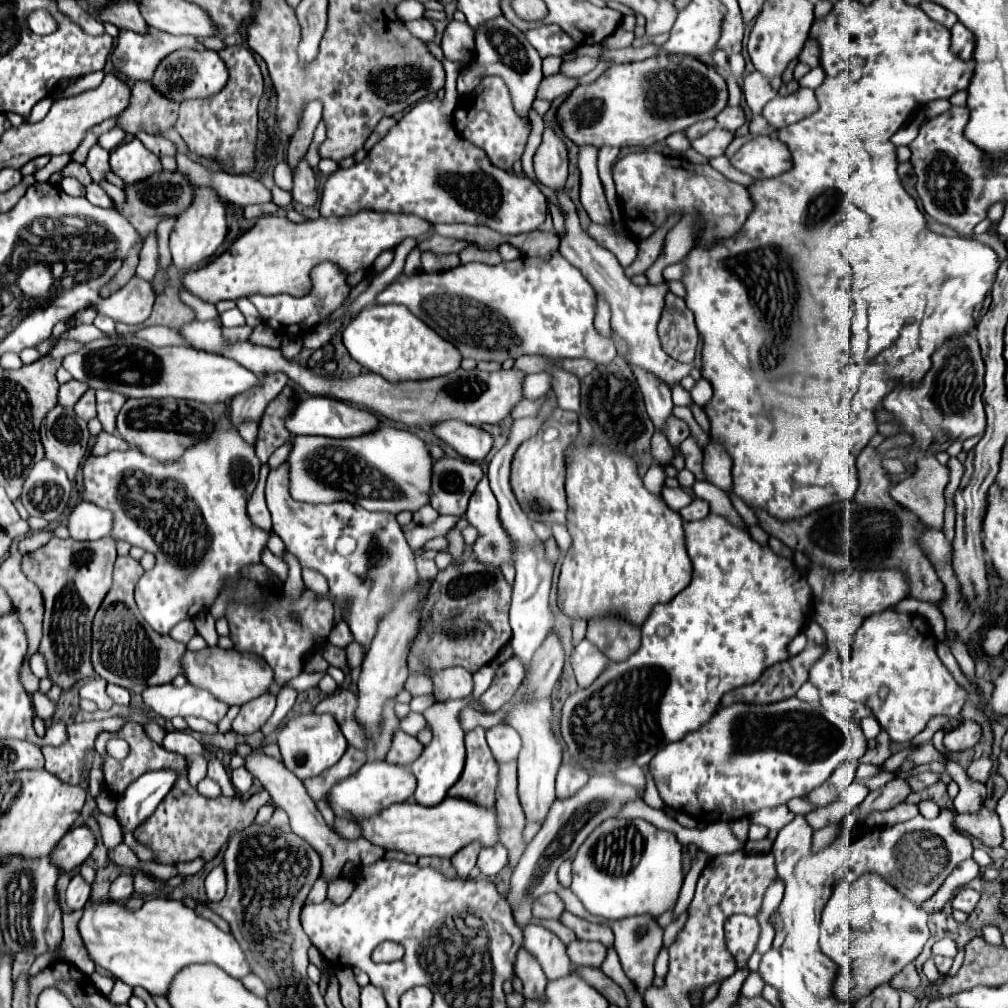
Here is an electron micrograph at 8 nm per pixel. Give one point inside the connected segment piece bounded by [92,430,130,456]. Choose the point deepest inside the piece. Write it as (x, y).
(106, 442)

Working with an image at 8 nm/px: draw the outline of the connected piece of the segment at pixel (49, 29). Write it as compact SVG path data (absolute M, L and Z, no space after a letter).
M36 10L28 16L28 28L38 36L46 36L56 30L56 22L52 20L52 16L48 16L48 12Z

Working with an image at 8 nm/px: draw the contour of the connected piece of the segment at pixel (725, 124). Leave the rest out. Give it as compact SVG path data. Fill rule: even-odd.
M724 108L724 112L720 112L720 116L716 116L716 124L718 128L724 128L724 130L730 130L730 132L736 132L742 124L744 124L746 116L744 116L744 110L742 108Z

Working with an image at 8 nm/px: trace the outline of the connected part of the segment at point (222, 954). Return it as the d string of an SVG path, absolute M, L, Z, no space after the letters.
M152 898L152 900L146 900L144 906L136 912L124 912L124 908L114 902L94 904L92 908L84 908L84 916L78 924L78 930L88 948L90 958L96 964L106 968L116 980L122 980L132 988L142 986L154 996L168 996L174 976L190 964L216 964L218 968L222 968L224 972L228 972L230 976L234 976L238 980L252 974L252 966L248 964L246 954L240 948L240 944L236 942L236 938L230 932L220 930L210 920L198 916L192 908L184 906L178 900Z

